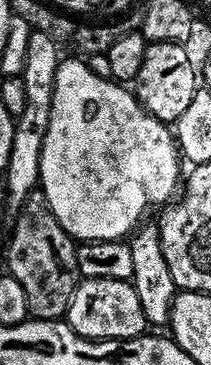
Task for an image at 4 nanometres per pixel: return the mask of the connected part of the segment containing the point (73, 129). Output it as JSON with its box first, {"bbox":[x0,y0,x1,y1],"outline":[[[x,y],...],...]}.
{"bbox":[39,59,182,242],"outline":[[[61,59],[58,74],[54,78],[54,102],[50,110],[50,126],[46,130],[46,138],[42,146],[39,187],[46,194],[48,208],[54,214],[54,218],[58,218],[62,230],[66,230],[66,234],[77,242],[85,240],[124,240],[129,234],[135,233],[138,225],[145,219],[144,211],[151,204],[167,205],[177,195],[178,185],[182,180],[182,172],[180,176],[182,160],[178,155],[173,129],[165,121],[149,116],[147,110],[142,107],[135,95],[129,89],[127,92],[124,88],[127,87],[123,83],[106,76],[94,74],[94,70],[90,70],[83,59]]]}

